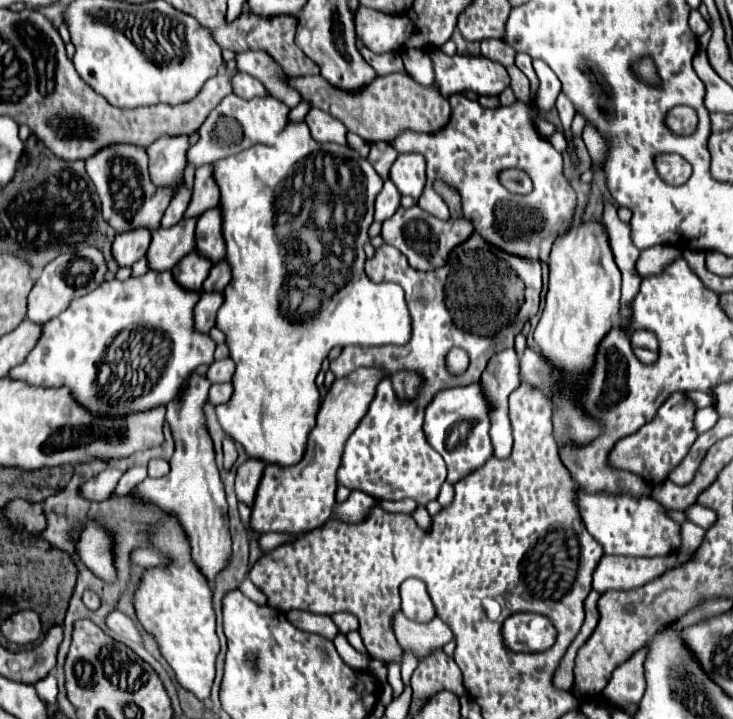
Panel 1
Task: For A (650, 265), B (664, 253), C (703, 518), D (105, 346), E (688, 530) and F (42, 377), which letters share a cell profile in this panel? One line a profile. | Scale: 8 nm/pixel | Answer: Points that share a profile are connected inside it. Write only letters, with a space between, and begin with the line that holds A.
A B
C
D F
E

